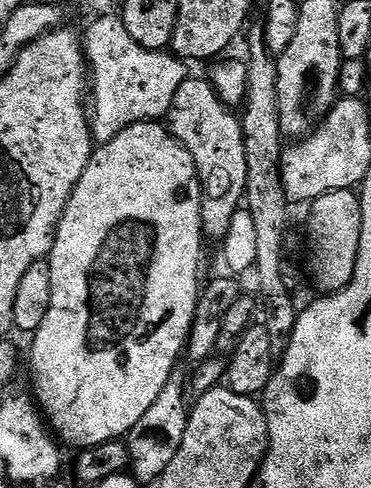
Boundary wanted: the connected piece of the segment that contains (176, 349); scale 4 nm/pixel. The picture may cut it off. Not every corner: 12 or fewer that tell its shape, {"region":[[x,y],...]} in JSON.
{"region":[[159,121],[98,144],[49,256],[33,395],[123,439],[199,304],[203,186]]}

